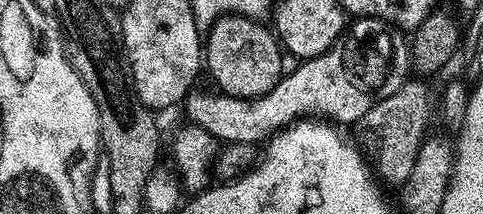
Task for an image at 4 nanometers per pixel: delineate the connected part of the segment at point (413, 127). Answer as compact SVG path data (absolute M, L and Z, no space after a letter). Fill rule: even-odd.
M403 81L399 90L368 108L368 112L364 112L364 116L360 116L352 126L354 138L358 141L357 149L364 155L373 173L394 188L401 188L408 176L412 176L418 150L427 133L426 121L430 118L430 94L422 83L425 81L414 81L418 82Z

